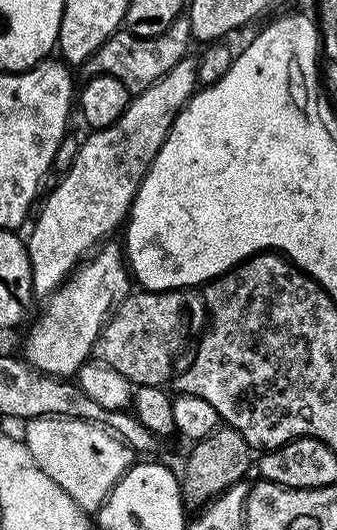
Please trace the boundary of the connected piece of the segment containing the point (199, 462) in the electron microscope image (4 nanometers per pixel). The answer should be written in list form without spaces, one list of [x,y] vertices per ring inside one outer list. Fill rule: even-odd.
[[[221,424],[210,435],[195,442],[188,453],[188,462],[180,477],[180,496],[189,510],[196,511],[225,493],[230,487],[245,480],[254,469],[254,450],[248,446],[246,439],[238,435],[231,427]]]

